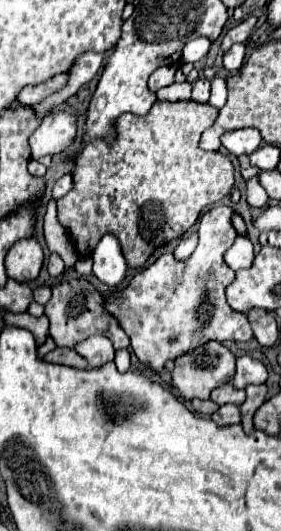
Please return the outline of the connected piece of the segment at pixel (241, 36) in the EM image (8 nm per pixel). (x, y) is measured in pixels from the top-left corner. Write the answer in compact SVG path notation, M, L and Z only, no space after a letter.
M247 16L243 22L239 22L237 26L233 26L225 36L223 36L223 42L221 42L221 48L223 48L223 52L227 52L235 42L247 42L249 40L249 34L251 34L251 30L255 28L255 24L257 24L257 18L255 16Z

